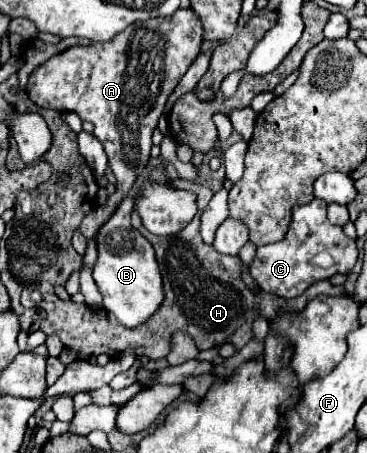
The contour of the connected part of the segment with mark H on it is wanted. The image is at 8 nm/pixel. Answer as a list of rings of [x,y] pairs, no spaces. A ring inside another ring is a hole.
[[[185,179],[171,181],[171,187],[185,189],[185,191],[191,191],[197,195],[197,215],[191,219],[191,223],[183,231],[179,231],[179,235],[171,235],[171,237],[151,235],[143,227],[139,213],[137,211],[131,213],[131,223],[139,229],[139,233],[143,237],[147,237],[151,241],[151,245],[157,253],[161,275],[163,275],[165,301],[161,303],[159,311],[147,323],[143,323],[141,327],[135,327],[135,329],[125,329],[123,325],[119,325],[119,321],[109,311],[103,311],[103,309],[95,311],[95,309],[87,307],[85,303],[73,303],[73,301],[59,299],[55,295],[55,289],[51,283],[37,283],[21,293],[21,303],[25,307],[33,305],[29,299],[29,295],[33,291],[41,293],[43,299],[37,305],[47,311],[47,319],[41,323],[41,331],[47,335],[59,335],[59,339],[63,341],[65,347],[79,349],[79,359],[87,361],[101,353],[105,353],[109,357],[115,357],[117,353],[131,353],[131,355],[147,355],[149,359],[163,359],[169,355],[171,345],[173,345],[171,337],[177,331],[187,333],[199,349],[211,349],[215,345],[227,343],[227,335],[231,335],[231,331],[237,331],[239,327],[243,327],[243,323],[255,321],[257,309],[259,309],[261,317],[271,321],[275,317],[277,309],[301,311],[317,295],[345,293],[345,289],[341,285],[335,287],[329,281],[313,283],[301,297],[295,297],[295,299],[267,295],[261,289],[257,289],[257,291],[249,289],[245,285],[245,281],[241,279],[241,259],[219,255],[199,235],[199,215],[203,213],[209,199],[213,197],[213,191],[209,187],[203,187],[203,185],[185,181]],[[195,243],[197,243],[197,247],[195,247]],[[227,279],[229,279],[229,285],[227,285]]]

